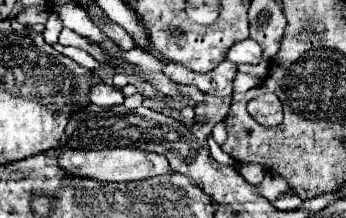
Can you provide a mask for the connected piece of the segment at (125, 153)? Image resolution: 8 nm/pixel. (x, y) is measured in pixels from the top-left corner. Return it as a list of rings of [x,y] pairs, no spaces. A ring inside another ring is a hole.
[[[111,147],[111,149],[55,149],[57,159],[63,169],[67,169],[73,175],[87,175],[99,181],[141,181],[141,179],[151,179],[157,175],[169,175],[173,173],[169,161],[161,153],[151,153],[143,151],[137,147]]]

